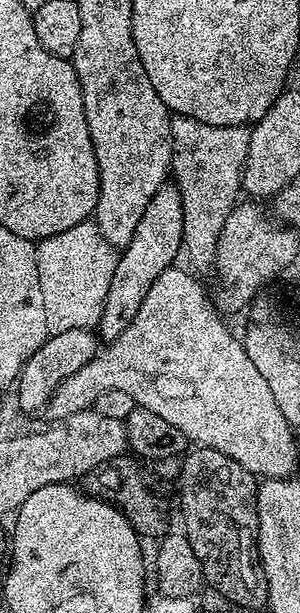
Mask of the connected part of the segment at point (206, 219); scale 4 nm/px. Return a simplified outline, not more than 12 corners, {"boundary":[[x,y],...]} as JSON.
{"boundary":[[170,120],[182,246],[213,264],[239,202],[249,126]]}

